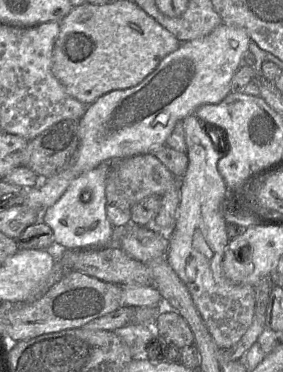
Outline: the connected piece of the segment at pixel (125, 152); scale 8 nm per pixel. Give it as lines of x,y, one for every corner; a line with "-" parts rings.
222,23
210,34
182,43
177,50
161,60
155,70
138,85
122,90
114,90
99,97
86,107
79,119
79,146
73,160
55,175
43,178
38,185
29,188
23,205
43,211
52,206
66,191
73,179
101,163
146,154
166,144
177,122
204,104
217,104
231,92
231,81
236,70
242,65
244,53
249,49
251,38
239,27

